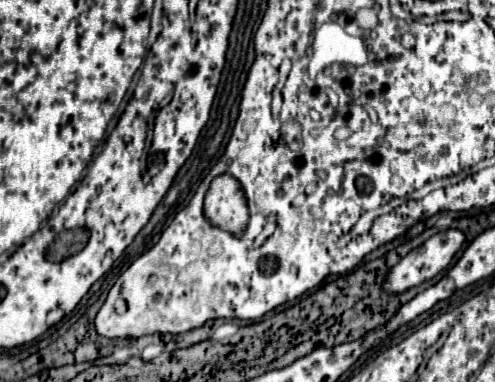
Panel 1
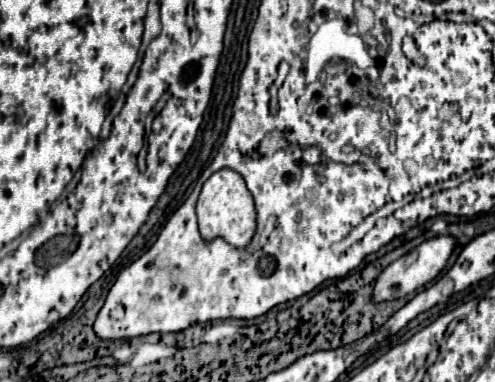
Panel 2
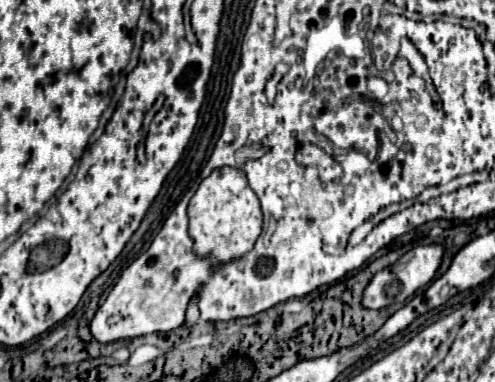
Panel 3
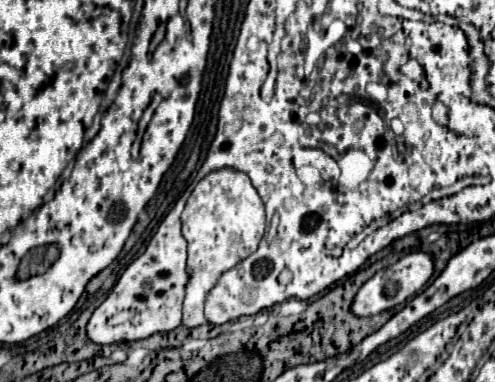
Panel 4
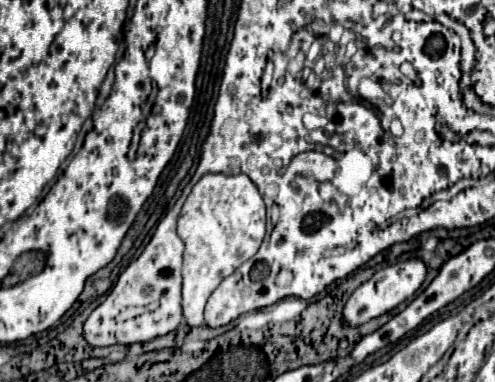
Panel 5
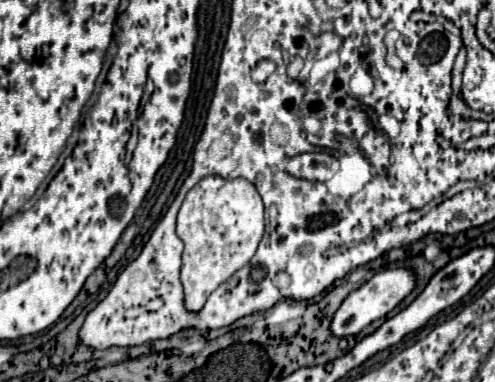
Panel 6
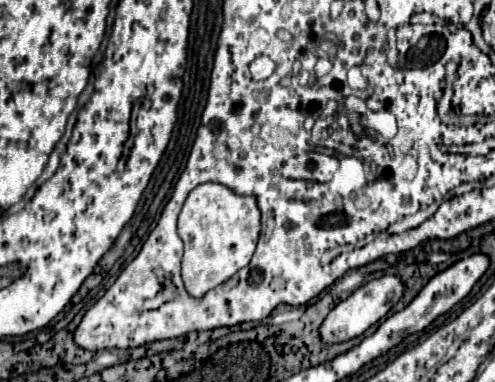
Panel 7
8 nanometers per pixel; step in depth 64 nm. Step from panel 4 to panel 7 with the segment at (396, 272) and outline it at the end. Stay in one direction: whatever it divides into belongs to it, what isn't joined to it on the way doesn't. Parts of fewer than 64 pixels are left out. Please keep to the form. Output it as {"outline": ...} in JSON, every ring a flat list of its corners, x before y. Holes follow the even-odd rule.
{"outline":[[382,276,378,280,370,280,368,284,352,292,346,300,336,304,336,308,332,308,332,312,320,326,320,340,324,340,324,344,340,344,362,336,372,324,376,324,380,318,386,316,386,312,402,298,402,292,404,292,404,282,396,276]]}

